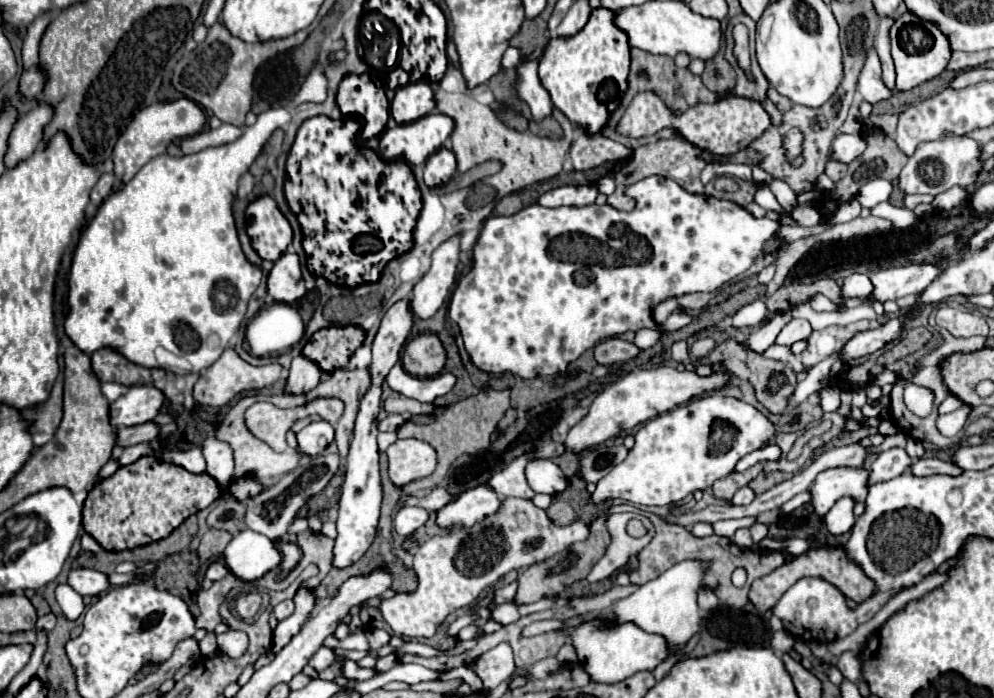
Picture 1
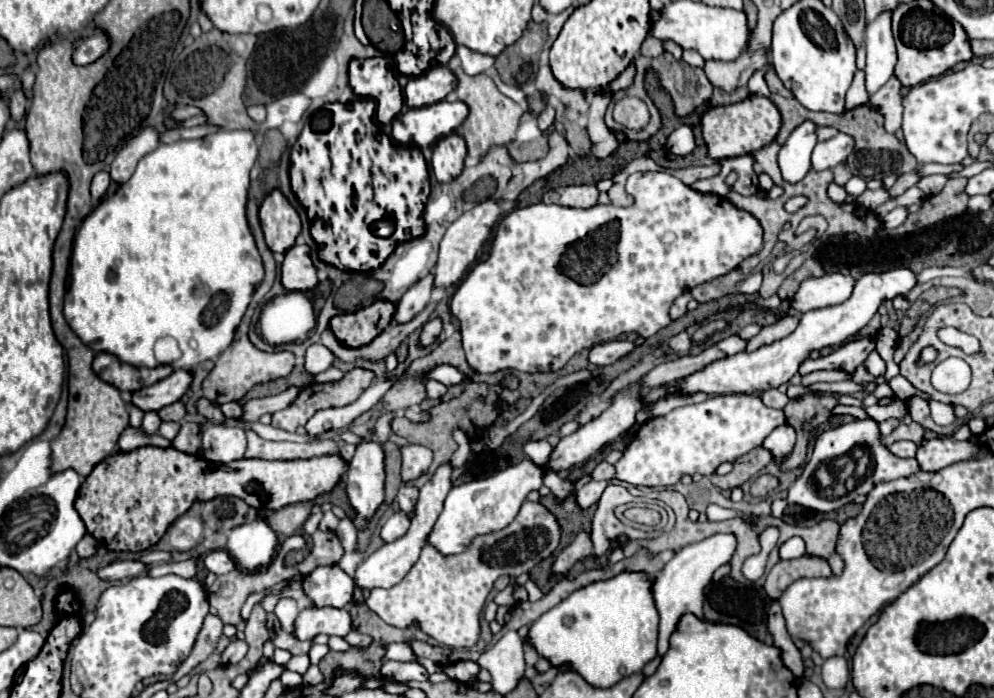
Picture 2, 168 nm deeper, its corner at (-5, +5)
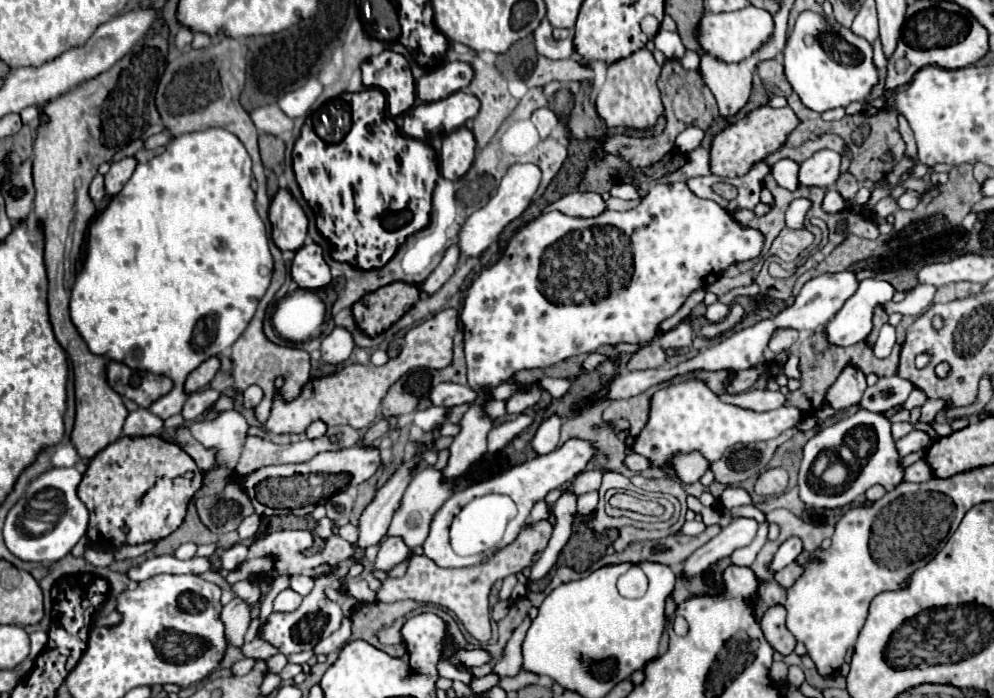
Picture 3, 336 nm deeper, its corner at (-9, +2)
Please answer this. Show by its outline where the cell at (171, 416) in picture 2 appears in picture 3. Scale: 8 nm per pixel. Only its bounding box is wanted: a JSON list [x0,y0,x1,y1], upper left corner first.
[182,388,220,420]

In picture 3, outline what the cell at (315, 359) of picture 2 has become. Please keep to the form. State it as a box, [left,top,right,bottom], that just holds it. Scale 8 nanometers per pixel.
[322,326,354,364]

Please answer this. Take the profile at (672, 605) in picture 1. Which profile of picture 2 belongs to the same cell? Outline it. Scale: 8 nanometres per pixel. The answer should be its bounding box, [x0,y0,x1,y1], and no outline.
[650,533,736,657]

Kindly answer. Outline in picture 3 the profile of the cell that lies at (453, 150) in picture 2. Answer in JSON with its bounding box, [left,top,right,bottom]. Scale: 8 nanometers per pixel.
[440,126,476,180]

